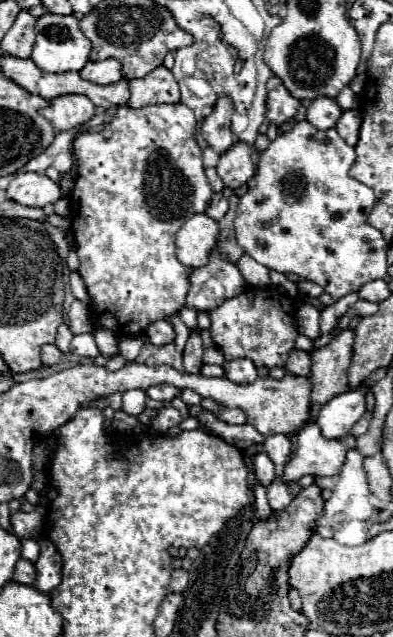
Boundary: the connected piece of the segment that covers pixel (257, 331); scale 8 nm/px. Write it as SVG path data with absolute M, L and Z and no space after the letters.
M247 288L243 294L229 298L209 312L211 338L223 352L225 360L249 358L257 368L285 366L289 352L299 336L295 326L295 302L275 288Z

